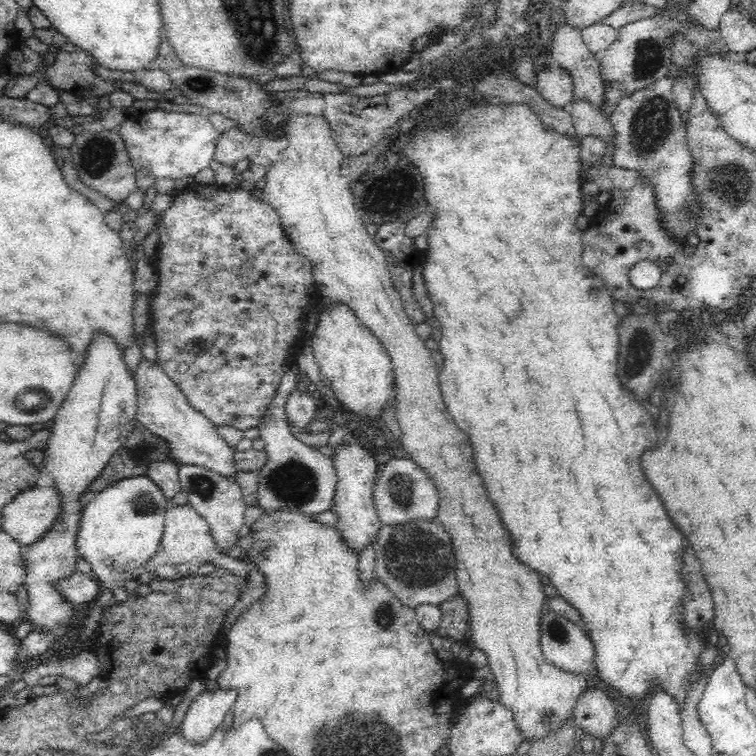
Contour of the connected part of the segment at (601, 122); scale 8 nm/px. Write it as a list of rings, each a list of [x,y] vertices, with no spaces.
[[[584,100],[574,101],[570,104],[572,119],[578,136],[601,137],[606,143],[610,142],[613,136],[613,127],[609,120],[604,120],[598,107]]]

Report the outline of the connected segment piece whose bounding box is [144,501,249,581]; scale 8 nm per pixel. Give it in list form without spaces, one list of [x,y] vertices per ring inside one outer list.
[[[190,501],[182,505],[171,505],[166,511],[165,527],[159,549],[155,555],[144,565],[144,571],[159,574],[162,580],[181,580],[186,577],[193,577],[198,574],[201,566],[207,562],[214,564],[215,568],[224,568],[238,577],[249,574],[248,562],[240,558],[234,558],[226,553],[221,553],[215,543],[215,538],[211,535],[210,525],[205,518],[202,518]]]

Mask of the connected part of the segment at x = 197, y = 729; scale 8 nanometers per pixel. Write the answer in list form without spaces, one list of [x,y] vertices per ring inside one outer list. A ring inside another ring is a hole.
[[[234,689],[205,690],[192,702],[179,730],[192,745],[202,745],[220,727],[236,700]]]

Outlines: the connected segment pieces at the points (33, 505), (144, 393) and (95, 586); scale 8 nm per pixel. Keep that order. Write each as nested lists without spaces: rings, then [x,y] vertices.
[[[54,486],[25,489],[3,508],[1,530],[20,546],[30,546],[46,536],[61,512],[61,499]]]
[[[143,358],[136,370],[135,382],[137,383],[135,417],[140,422],[139,426],[166,441],[170,460],[178,465],[200,465],[236,481],[240,471],[235,467],[233,459],[236,450],[218,432],[218,427],[215,427],[201,412],[194,410],[176,383],[172,382],[167,374],[164,374],[161,367]]]
[[[74,572],[65,579],[57,581],[57,589],[70,605],[81,608],[88,606],[100,594],[100,583],[88,574]]]

